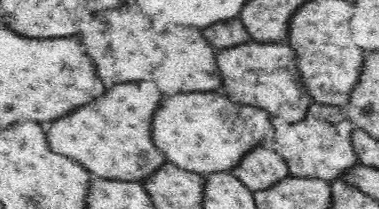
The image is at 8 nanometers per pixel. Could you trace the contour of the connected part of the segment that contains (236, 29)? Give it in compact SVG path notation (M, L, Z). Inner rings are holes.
M238 18L216 22L204 28L202 34L210 44L214 44L216 50L234 47L252 39L243 22L240 22Z

